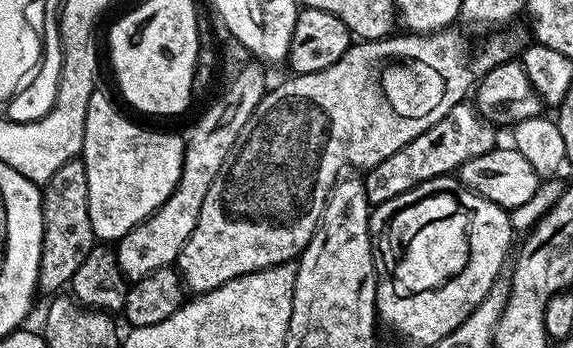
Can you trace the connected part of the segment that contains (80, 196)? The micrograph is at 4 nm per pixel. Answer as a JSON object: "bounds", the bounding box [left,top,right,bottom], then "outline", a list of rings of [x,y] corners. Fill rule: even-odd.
{"bounds":[40,159,97,294],"outline":[[[83,159],[62,162],[58,170],[42,186],[42,258],[40,259],[41,293],[56,294],[67,289],[72,283],[74,274],[86,254],[97,243],[94,226],[90,226],[90,186],[86,182],[86,166]]]}

